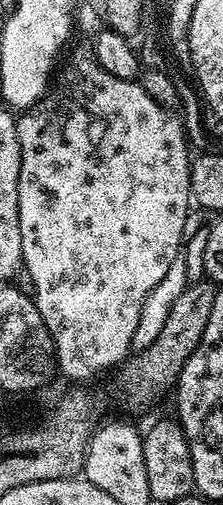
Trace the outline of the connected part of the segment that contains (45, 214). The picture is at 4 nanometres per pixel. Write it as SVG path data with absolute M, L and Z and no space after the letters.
M90 44L79 45L70 50L71 58L67 66L58 70L53 84L39 102L26 110L16 120L17 139L21 151L21 171L17 183L19 196L19 222L21 223L21 247L23 248L23 269L32 276L36 288L35 306L41 311L41 319L45 319L45 327L49 327L49 335L55 344L55 359L60 374L72 377L75 383L87 383L90 377L103 373L106 369L114 370L123 364L132 352L133 331L137 331L137 319L141 319L141 307L145 303L147 293L161 283L165 271L169 271L169 263L181 256L185 245L185 230L189 220L187 208L192 208L191 196L191 162L192 154L187 154L189 142L182 120L172 110L166 109L149 91L145 91L138 80L126 81L117 79L117 75L109 75L105 67L101 67L95 58L94 48Z

